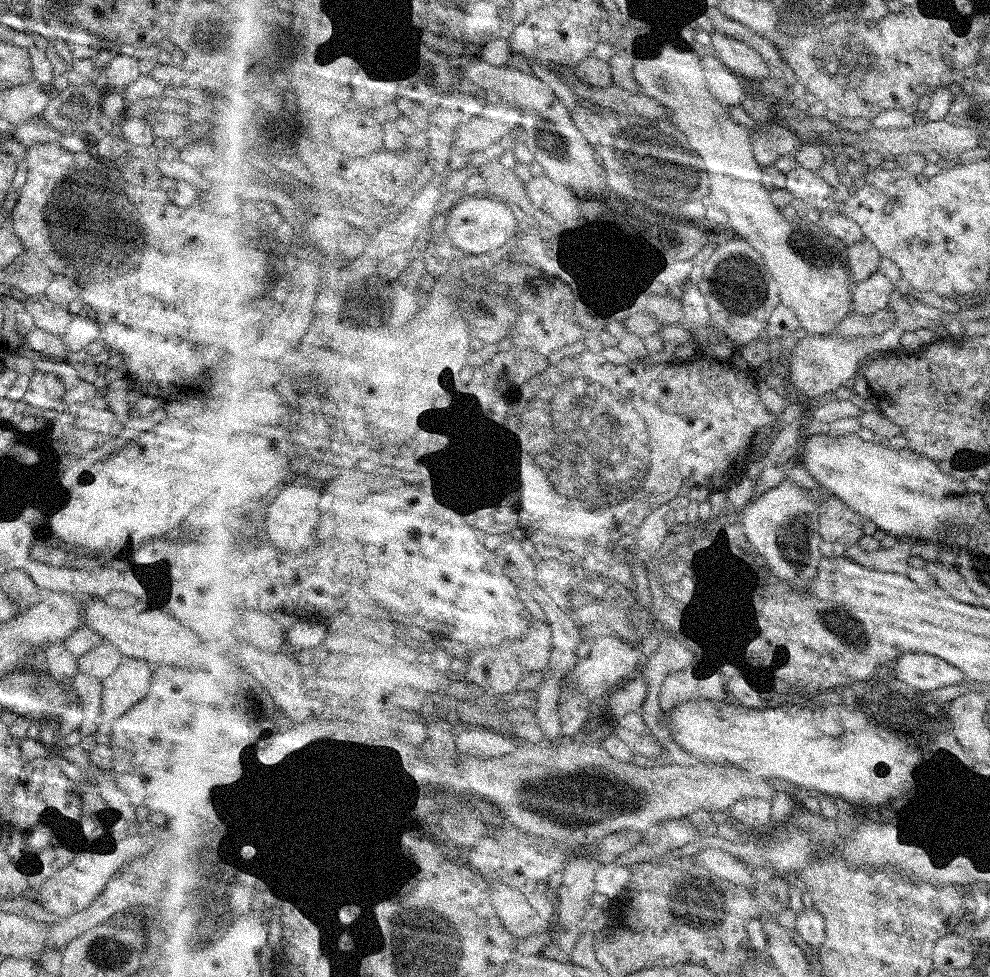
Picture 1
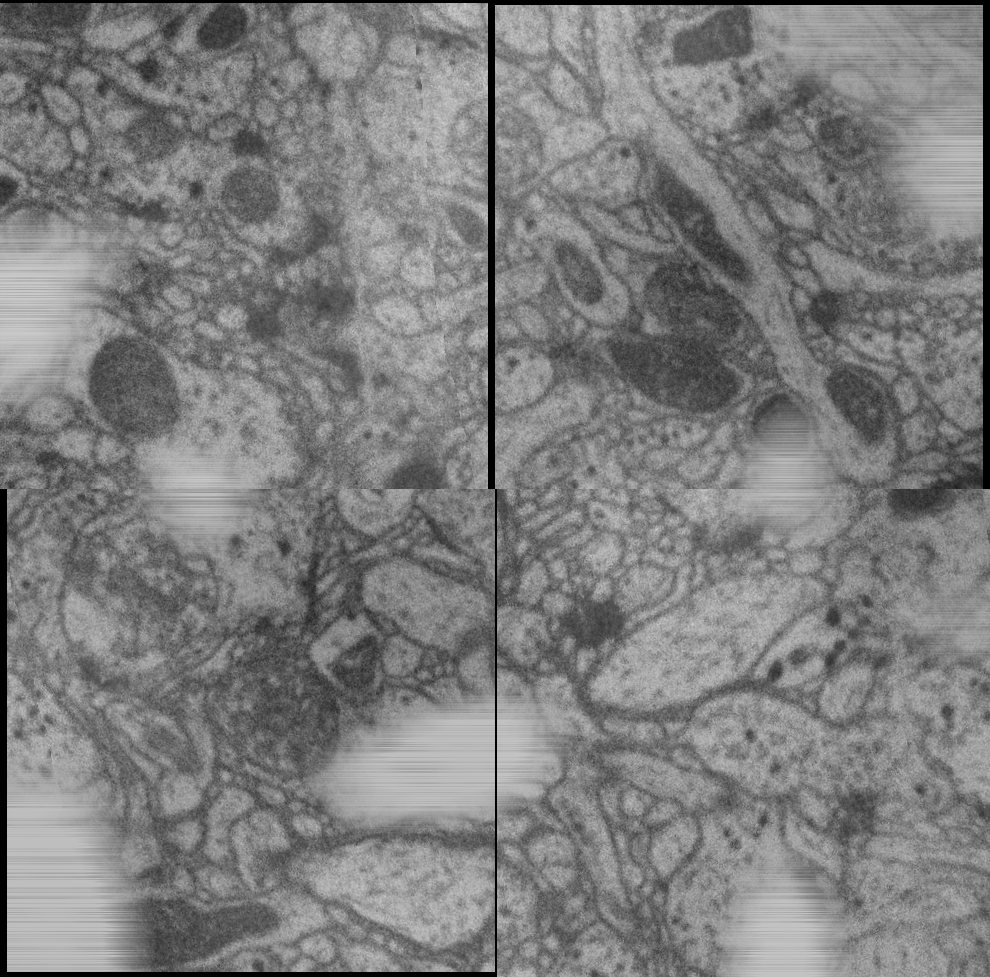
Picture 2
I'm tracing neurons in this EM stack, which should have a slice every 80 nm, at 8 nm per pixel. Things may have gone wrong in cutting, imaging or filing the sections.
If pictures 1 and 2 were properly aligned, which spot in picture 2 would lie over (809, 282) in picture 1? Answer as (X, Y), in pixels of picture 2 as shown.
(848, 426)

